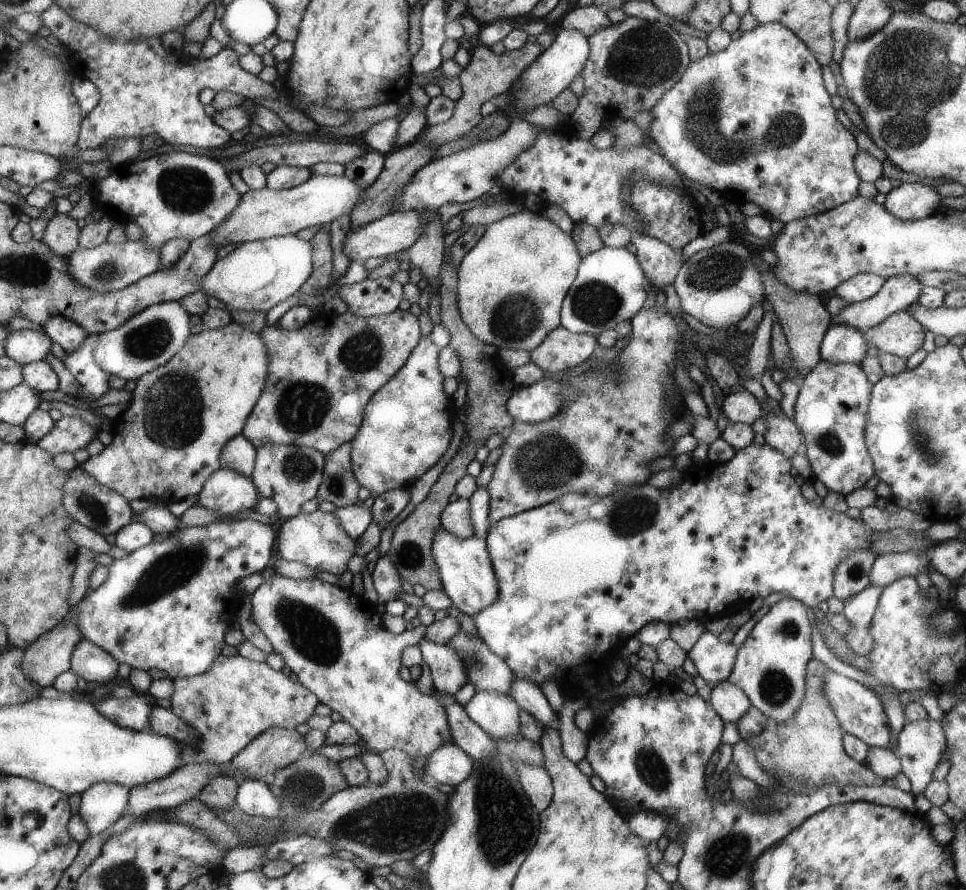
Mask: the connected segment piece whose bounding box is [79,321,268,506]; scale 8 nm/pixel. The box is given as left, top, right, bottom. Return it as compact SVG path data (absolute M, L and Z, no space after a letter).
M231 321L224 327L218 329L206 329L198 334L190 334L184 345L161 367L154 368L145 374L142 374L137 380L137 385L133 391L133 398L128 403L127 408L122 411L115 421L114 430L112 432L112 442L104 447L104 450L98 455L87 457L81 464L80 469L89 473L89 476L95 477L104 485L112 488L115 492L125 497L125 500L153 500L159 504L167 506L177 500L183 500L186 496L195 496L203 488L209 475L217 470L220 466L220 452L225 443L229 439L233 439L244 428L244 424L256 404L256 400L260 398L261 391L264 388L264 382L268 374L268 351L265 348L264 341L260 336L260 332L250 333L243 330L243 327L235 321Z

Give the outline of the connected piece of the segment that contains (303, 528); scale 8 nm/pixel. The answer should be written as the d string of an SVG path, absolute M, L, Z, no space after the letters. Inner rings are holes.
M319 509L311 513L297 513L285 519L279 526L277 536L277 554L282 559L300 562L316 571L325 571L339 576L346 571L346 562L354 555L357 541L349 538L340 527L337 519L328 512Z

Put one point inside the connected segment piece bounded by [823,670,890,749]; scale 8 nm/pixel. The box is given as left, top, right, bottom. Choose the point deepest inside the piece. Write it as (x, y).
(858, 709)

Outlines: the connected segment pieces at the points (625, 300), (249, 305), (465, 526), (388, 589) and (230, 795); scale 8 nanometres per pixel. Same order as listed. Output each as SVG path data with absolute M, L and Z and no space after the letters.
M601 247L584 256L576 280L560 306L560 326L572 333L599 336L622 320L630 320L643 306L648 286L636 256L625 247Z
M296 235L247 241L239 243L227 255L217 258L199 284L199 291L220 300L229 312L245 311L265 315L277 302L298 292L311 270L311 243L302 241Z
M458 497L456 501L448 502L439 515L440 528L460 539L473 537L469 512L470 504L467 498Z
M387 554L382 556L372 556L370 574L372 583L378 596L378 602L385 604L398 598L402 592L398 570L389 560Z
M229 775L211 777L197 792L197 798L209 807L230 809L234 806L237 784Z

